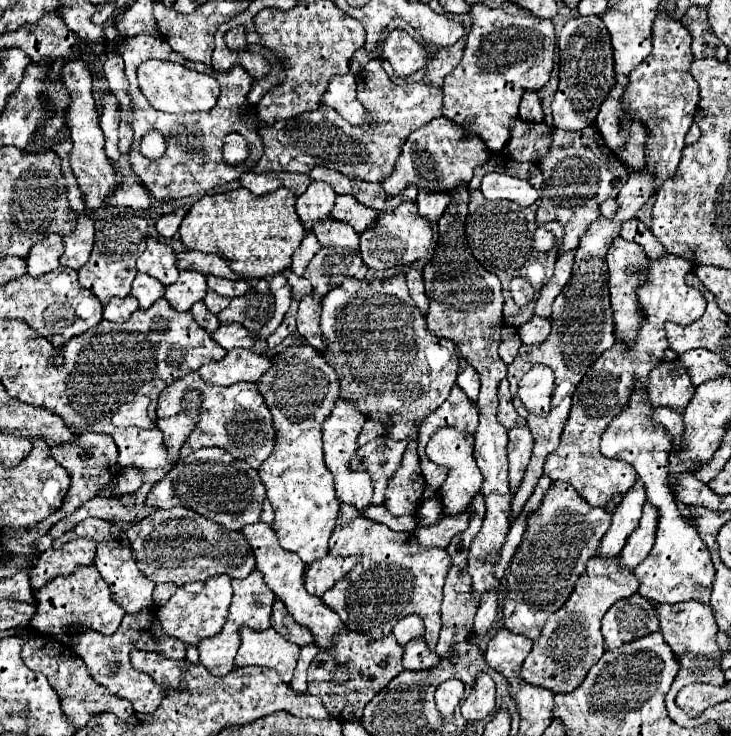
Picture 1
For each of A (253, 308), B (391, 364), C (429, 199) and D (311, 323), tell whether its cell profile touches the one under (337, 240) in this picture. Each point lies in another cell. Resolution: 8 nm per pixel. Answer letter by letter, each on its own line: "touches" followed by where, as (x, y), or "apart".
A: apart
B: apart
C: apart
D: apart

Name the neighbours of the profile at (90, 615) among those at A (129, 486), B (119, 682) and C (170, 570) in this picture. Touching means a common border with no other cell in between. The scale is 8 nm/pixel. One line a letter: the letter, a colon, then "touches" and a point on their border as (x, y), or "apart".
A: apart
B: touches (93, 630)
C: apart

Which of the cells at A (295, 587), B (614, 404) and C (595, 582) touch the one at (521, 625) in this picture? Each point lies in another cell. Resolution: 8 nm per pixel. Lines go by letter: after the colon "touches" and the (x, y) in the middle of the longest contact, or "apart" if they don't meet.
A: apart
B: touches (579, 494)
C: touches (566, 600)

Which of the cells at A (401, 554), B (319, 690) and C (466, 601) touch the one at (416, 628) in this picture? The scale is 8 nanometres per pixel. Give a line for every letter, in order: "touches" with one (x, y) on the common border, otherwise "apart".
A: touches (408, 614)
B: touches (396, 639)
C: apart

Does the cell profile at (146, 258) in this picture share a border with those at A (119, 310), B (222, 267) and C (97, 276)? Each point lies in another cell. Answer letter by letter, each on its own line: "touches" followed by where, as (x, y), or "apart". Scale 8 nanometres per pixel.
A: apart
B: touches (177, 262)
C: touches (141, 254)

